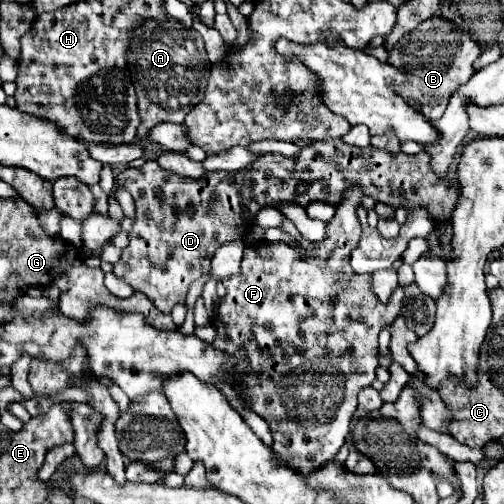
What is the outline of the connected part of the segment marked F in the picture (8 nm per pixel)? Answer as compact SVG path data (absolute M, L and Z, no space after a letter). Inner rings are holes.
M351 185L337 205L335 217L327 223L325 239L315 243L315 251L331 251L327 259L311 255L299 259L293 247L271 241L259 243L257 249L245 249L241 273L223 281L227 295L221 299L213 319L213 327L217 331L213 345L219 351L225 351L233 363L241 363L241 371L249 371L249 379L245 383L249 383L249 399L253 399L251 409L269 423L273 451L279 455L279 459L301 475L311 475L325 463L333 461L345 443L351 431L351 417L357 409L357 393L361 387L367 387L375 381L375 369L379 365L379 331L401 311L403 287L397 287L391 299L381 303L369 289L369 275L357 275L349 271L349 255L361 239L361 223L357 219L361 197L361 187ZM235 329L243 329L243 335L235 335Z

